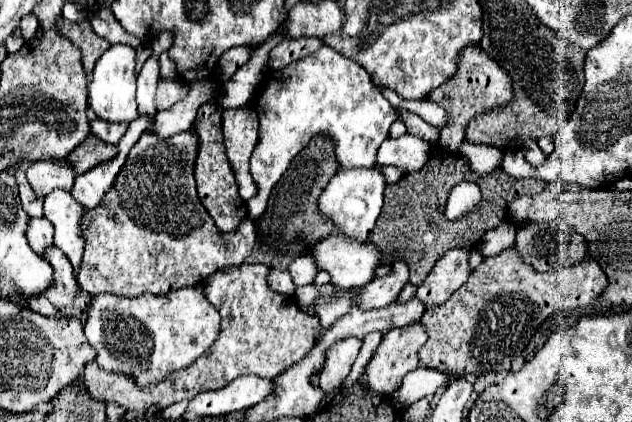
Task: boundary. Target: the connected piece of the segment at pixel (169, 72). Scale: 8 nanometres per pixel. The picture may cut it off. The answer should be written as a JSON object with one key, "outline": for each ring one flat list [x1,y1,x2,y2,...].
{"outline":[[166,52,160,54,158,62,160,62,160,78,162,78,162,80,172,80,172,78,176,76,176,68,174,68,172,60,168,58,168,54,166,54]]}

